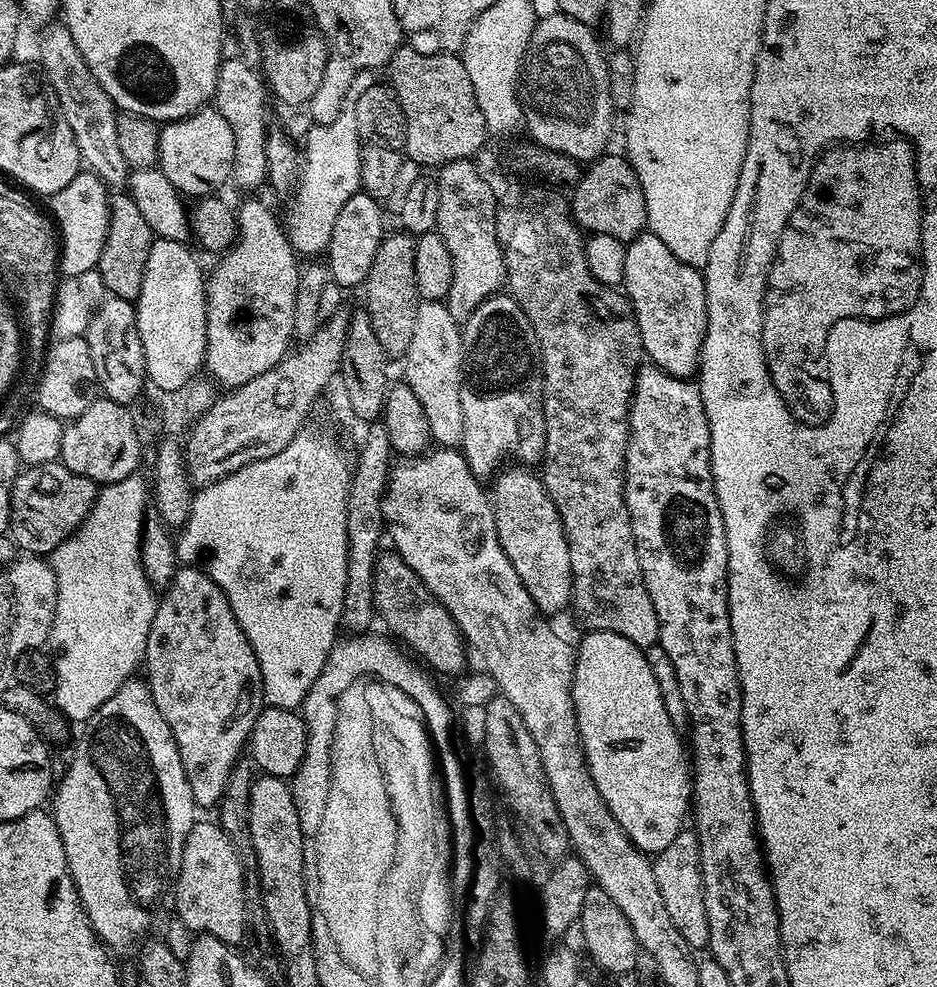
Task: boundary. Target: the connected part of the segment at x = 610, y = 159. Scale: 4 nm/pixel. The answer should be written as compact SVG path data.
M605 154L591 161L571 192L572 218L585 233L610 234L627 242L647 229L646 194L642 194L638 174L634 174L632 164L623 155Z

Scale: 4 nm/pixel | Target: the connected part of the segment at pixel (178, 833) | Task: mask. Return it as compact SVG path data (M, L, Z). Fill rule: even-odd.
M133 678L122 686L118 686L118 690L114 690L114 694L110 694L110 698L106 698L106 702L102 702L102 706L98 706L95 714L83 721L82 728L84 728L84 733L81 734L80 741L76 744L76 753L73 754L72 761L68 764L68 773L61 780L59 777L58 783L55 785L54 804L56 800L56 809L51 809L50 815L56 821L56 829L62 838L62 846L66 850L68 872L72 875L76 893L82 902L84 912L88 915L88 920L92 923L92 928L100 938L101 944L107 946L113 953L115 953L114 951L128 952L132 947L133 951L151 933L148 931L160 919L163 921L169 915L167 912L170 912L173 907L176 875L182 862L182 850L186 846L186 838L190 834L190 830L198 822L198 809L190 794L190 782L186 782L186 770L182 766L182 758L178 754L174 734L170 730L170 726L166 726L166 718L162 718L158 706L154 706L154 698L148 689L147 679Z

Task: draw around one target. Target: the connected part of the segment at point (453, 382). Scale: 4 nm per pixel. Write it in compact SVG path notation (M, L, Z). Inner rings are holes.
M425 300L417 303L414 335L408 353L402 357L403 383L418 394L433 441L440 446L456 446L464 439L462 390L464 389L464 337L461 325L453 318L447 303Z

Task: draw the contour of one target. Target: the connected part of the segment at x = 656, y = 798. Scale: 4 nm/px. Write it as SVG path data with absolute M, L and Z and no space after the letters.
M589 631L584 635L588 636L582 637L580 648L578 644L575 649L576 665L572 675L572 697L574 698L576 717L578 718L578 730L584 747L584 757L590 770L590 778L594 778L594 786L598 786L598 794L602 794L606 806L610 806L610 814L614 814L618 826L622 826L622 830L631 838L634 846L645 854L658 854L662 850L666 850L666 846L670 846L670 842L674 842L674 838L678 838L678 834L685 827L684 815L687 817L690 812L692 778L685 741L684 744L680 741L681 733L674 726L674 722L670 722L670 714L666 714L666 702L662 702L662 690L658 690L658 678L654 678L654 673L650 670L650 662L645 649L639 648L634 642L630 642L630 638L622 638L622 634Z

